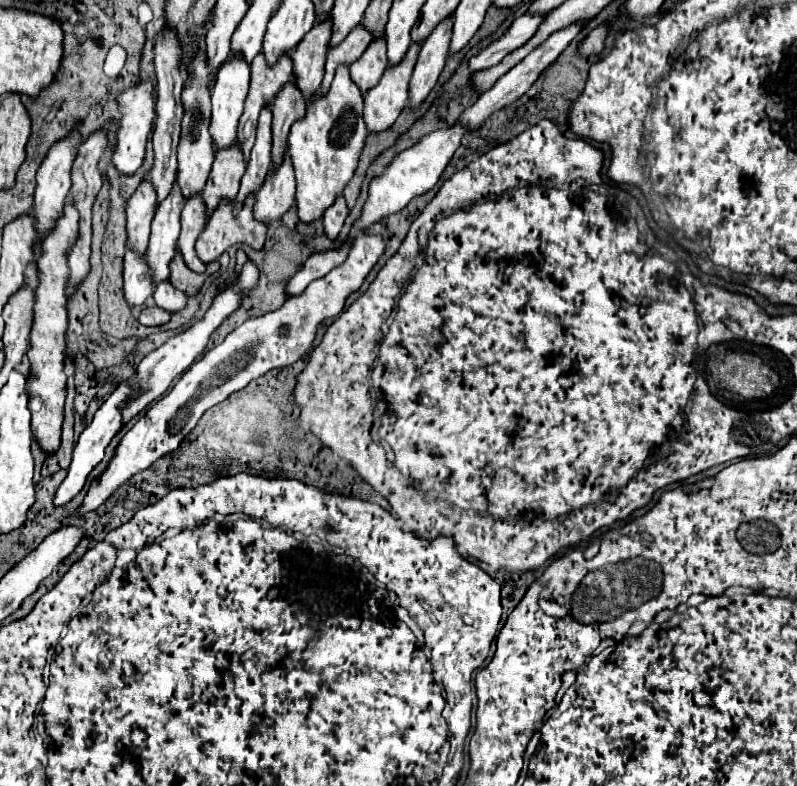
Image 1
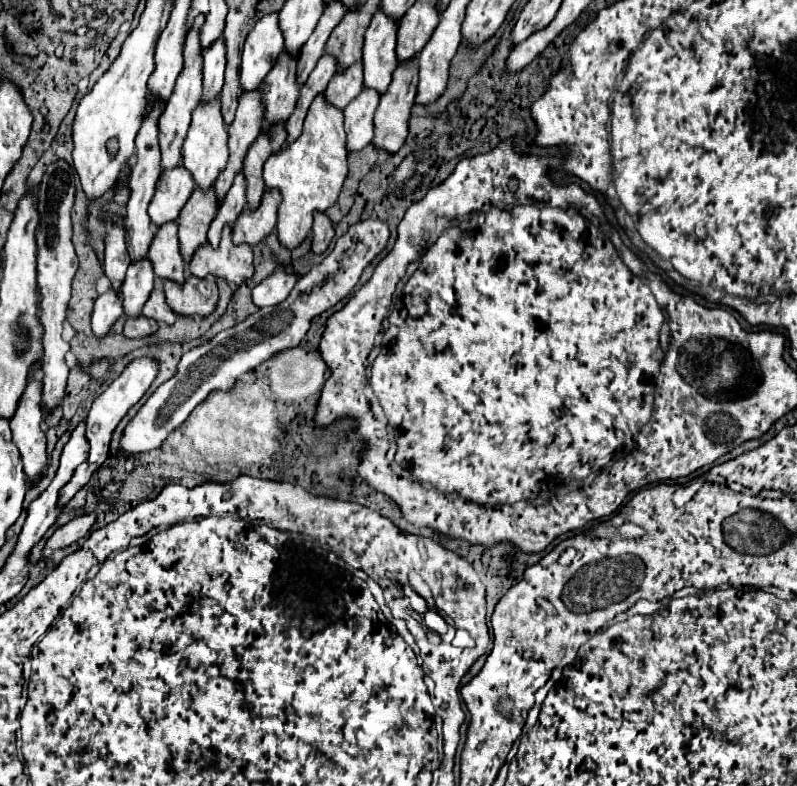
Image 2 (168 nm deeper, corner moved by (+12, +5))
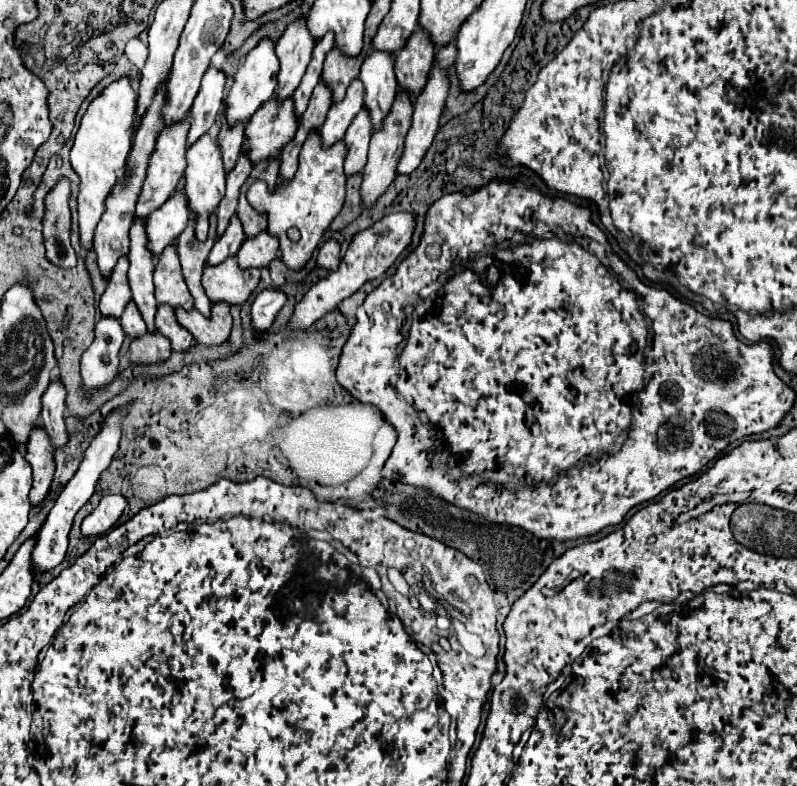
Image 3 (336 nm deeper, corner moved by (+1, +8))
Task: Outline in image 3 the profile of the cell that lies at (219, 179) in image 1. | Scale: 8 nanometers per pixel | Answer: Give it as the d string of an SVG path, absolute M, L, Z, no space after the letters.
M215 214L209 216L209 224L211 224L211 228L209 228L207 240L199 242L195 238L197 220L191 218L187 228L181 232L179 242L177 242L177 252L179 252L179 258L181 258L185 282L189 284L189 292L195 298L197 310L201 310L205 316L209 316L209 312L211 312L211 300L207 298L205 288L201 284L201 274L203 274L203 264L205 264L215 240L217 240L217 216Z

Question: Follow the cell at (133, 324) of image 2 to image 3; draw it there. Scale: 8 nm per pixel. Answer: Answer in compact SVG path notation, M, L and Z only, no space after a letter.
M145 332L143 336L137 336L131 342L131 362L137 364L153 364L169 358L171 354L171 342L167 336L161 336L161 332Z

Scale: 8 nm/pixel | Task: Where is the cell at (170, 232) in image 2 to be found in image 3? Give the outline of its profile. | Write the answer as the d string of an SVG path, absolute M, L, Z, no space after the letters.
M171 244L161 252L155 264L155 298L157 304L183 306L185 310L193 308L193 296L185 284L181 262L177 256L177 246Z

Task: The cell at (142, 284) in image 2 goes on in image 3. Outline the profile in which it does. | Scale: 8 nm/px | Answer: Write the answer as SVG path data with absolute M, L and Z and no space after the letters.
M131 300L127 306L125 306L125 312L121 314L121 326L125 330L125 334L129 334L131 338L135 336L141 336L147 332L147 326L145 326L145 320L137 308L137 304Z

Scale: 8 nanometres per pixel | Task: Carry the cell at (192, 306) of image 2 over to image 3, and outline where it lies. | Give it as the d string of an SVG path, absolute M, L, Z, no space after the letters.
M217 302L211 306L211 316L201 316L201 312L197 308L193 308L191 312L187 312L185 308L175 308L175 316L181 322L183 328L187 328L195 342L205 344L205 346L213 346L213 344L221 344L229 338L229 330L231 330L231 314L229 314L229 304L225 302Z

